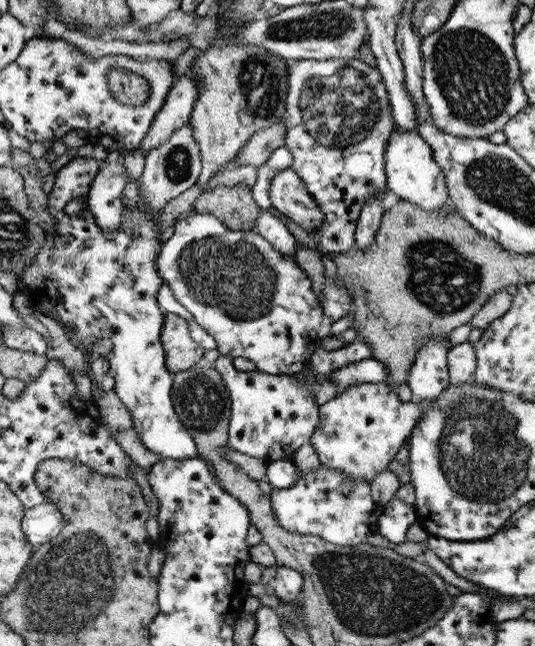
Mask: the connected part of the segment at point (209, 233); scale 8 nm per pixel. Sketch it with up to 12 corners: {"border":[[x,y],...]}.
{"border":[[177,218],[156,268],[224,357],[295,375],[312,280],[254,229]]}

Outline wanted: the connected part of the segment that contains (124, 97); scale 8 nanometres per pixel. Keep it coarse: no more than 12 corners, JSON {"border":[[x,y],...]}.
{"border":[[110,67],[110,94],[120,104],[142,106],[150,83],[134,71]]}

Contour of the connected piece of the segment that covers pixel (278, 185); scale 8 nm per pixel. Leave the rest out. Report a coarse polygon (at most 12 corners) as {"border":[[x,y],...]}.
{"border":[[292,168],[270,180],[273,208],[310,236],[322,209]]}

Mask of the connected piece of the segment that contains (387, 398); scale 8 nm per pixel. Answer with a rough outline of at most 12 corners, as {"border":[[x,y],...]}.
{"border":[[386,383],[319,408],[321,464],[372,482],[430,404]]}

